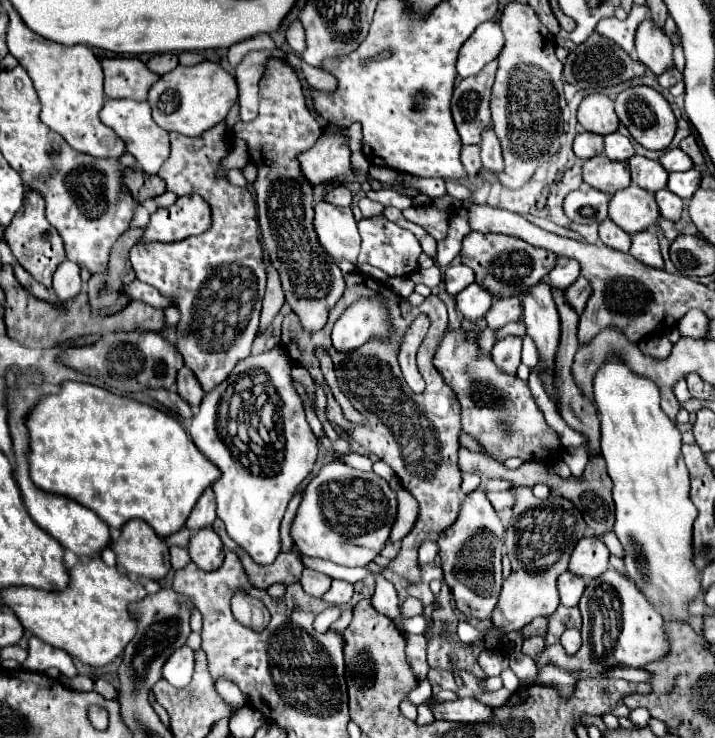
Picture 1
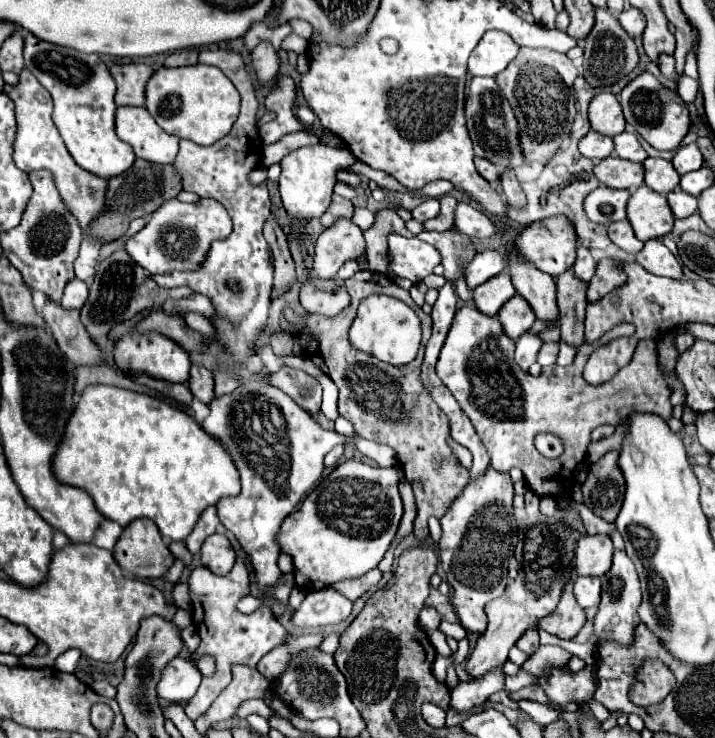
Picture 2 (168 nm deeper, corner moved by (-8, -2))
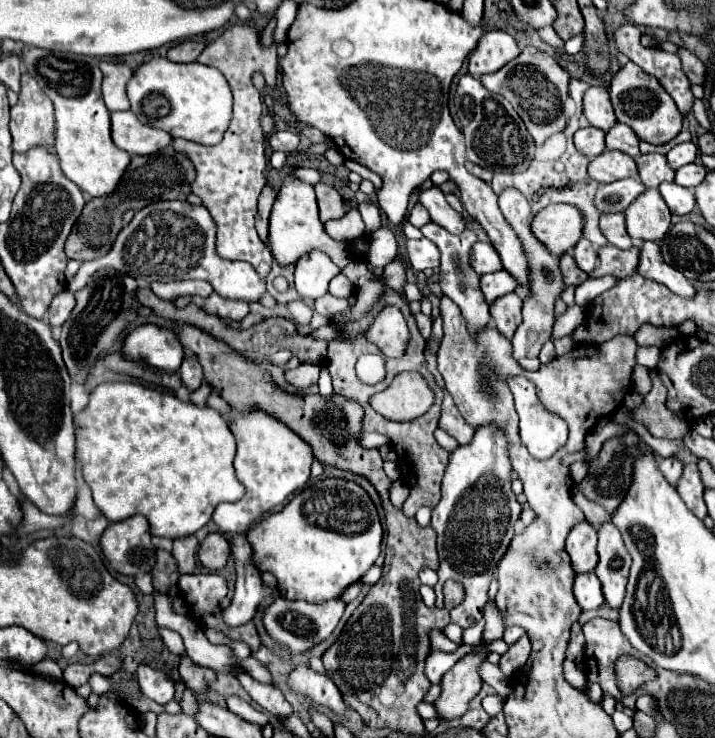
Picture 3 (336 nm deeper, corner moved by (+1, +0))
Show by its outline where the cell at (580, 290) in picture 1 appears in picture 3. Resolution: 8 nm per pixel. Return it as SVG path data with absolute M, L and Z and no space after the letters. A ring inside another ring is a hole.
M605 245L599 249L599 263L589 277L613 275L615 279L625 279L625 277L629 277L629 273L635 273L635 269L637 269L637 263L639 263L637 253L639 253L637 247L623 251L613 245Z

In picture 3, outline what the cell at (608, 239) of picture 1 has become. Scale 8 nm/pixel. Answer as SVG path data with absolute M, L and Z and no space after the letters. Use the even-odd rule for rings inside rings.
M615 213L615 215L601 215L601 233L605 235L605 239L619 247L619 249L631 249L631 237L625 231L625 217L623 213Z

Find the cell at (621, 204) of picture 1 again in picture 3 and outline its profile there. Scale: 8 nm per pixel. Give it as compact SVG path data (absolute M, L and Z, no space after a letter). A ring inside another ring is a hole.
M647 189L625 209L627 233L631 239L655 241L665 237L671 227L671 213L657 189Z

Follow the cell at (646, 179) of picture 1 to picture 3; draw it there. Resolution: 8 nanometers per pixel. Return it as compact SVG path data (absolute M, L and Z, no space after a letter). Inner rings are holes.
M659 153L639 155L635 161L639 167L639 179L649 189L657 189L663 181L673 181L673 177L675 177L667 159Z

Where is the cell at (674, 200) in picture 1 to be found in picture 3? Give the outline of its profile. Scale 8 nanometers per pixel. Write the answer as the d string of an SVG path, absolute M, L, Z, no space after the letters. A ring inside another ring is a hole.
M663 183L659 185L659 193L673 215L687 215L695 209L695 197L691 189L683 189L675 183Z

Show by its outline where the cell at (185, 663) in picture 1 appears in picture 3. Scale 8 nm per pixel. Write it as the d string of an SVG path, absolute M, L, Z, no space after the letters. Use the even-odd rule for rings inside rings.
M139 665L137 681L145 697L155 703L167 703L175 697L175 681L169 673L161 669L151 669L149 665Z

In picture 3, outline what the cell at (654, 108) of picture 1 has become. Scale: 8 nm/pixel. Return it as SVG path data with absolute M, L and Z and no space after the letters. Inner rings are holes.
M631 61L613 75L609 85L609 95L611 95L617 121L629 125L641 141L663 145L669 143L673 137L677 137L679 131L683 129L683 115L677 109L675 101L671 101L669 93L665 93L665 89L659 85L655 77L647 75Z

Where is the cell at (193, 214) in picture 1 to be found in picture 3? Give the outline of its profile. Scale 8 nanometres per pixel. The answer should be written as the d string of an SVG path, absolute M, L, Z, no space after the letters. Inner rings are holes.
M157 201L151 203L147 207L143 207L141 211L135 213L133 221L121 229L121 233L117 235L117 241L113 243L111 251L95 261L89 261L83 265L83 269L79 271L79 275L69 281L67 289L75 291L83 287L85 277L89 277L85 271L97 271L103 267L113 267L119 269L121 273L129 273L135 279L145 279L149 283L153 281L177 281L177 279L203 279L209 281L215 289L215 293L219 293L225 299L239 299L239 301L259 301L261 295L265 293L265 281L259 279L259 275L255 273L255 269L243 261L223 261L221 257L217 257L215 253L215 221L209 213L209 209L205 205L189 205L187 201Z

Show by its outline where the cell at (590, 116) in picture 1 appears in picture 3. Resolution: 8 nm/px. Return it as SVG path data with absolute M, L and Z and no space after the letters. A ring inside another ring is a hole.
M589 87L583 95L583 113L589 123L601 131L609 131L617 119L609 101L609 93L605 87Z

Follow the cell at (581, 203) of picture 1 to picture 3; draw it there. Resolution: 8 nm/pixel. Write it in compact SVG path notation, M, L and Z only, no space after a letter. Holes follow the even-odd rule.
M621 179L601 185L595 195L595 207L599 213L623 213L643 191L645 185L637 179Z

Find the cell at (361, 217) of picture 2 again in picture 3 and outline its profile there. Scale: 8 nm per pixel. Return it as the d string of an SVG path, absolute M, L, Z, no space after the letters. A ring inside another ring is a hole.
M357 207L349 209L341 219L337 221L327 221L325 223L325 231L335 239L335 241L343 241L343 243L351 243L353 237L361 237L365 233L365 225L363 219L357 211Z

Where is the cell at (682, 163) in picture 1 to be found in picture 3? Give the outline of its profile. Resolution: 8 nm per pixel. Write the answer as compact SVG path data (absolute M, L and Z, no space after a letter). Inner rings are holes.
M679 143L667 153L667 161L669 161L671 169L675 169L675 171L687 163L693 163L695 159L697 159L697 145L695 143Z

